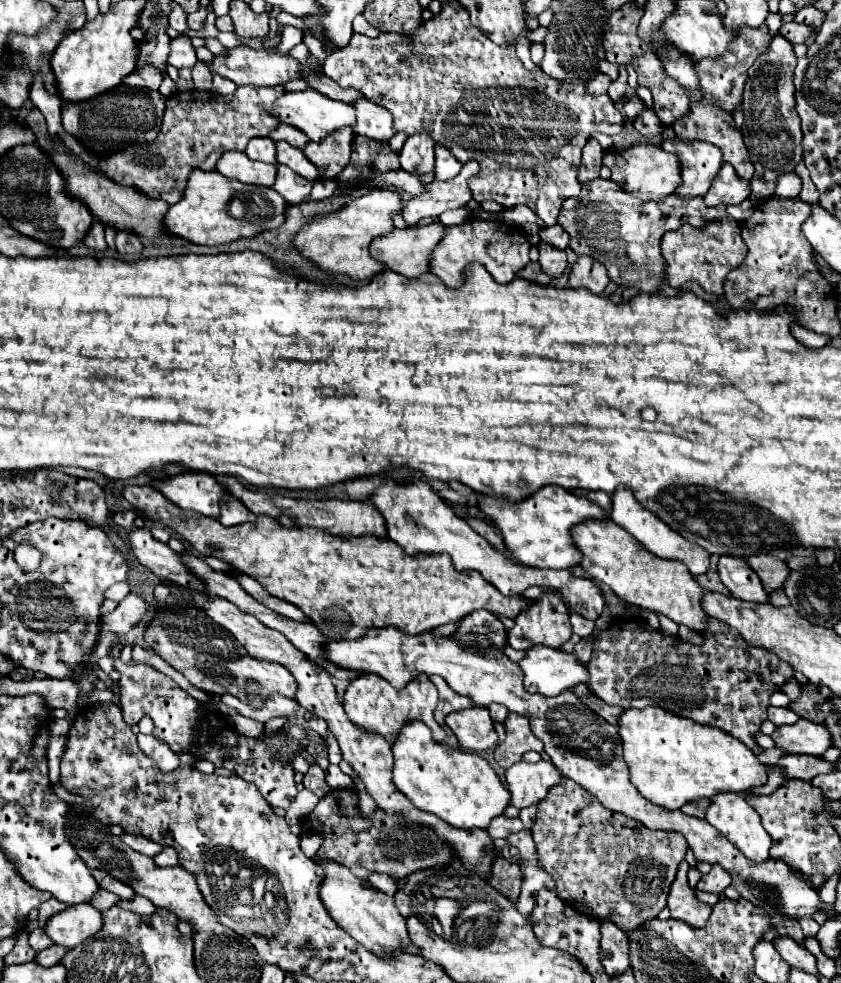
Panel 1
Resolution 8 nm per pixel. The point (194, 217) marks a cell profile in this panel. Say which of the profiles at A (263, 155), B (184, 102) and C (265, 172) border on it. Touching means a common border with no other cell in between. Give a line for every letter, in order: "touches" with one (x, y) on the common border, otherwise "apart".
A: apart
B: touches (187, 180)
C: touches (241, 181)

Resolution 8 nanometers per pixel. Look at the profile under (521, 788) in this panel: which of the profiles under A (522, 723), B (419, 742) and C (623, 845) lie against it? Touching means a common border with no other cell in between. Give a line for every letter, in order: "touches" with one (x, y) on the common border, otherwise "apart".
A: touches (514, 763)
B: touches (509, 792)
C: touches (550, 789)

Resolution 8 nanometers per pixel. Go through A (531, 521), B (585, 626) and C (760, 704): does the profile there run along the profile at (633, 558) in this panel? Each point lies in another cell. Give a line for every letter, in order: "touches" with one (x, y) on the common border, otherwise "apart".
A: touches (573, 538)
B: apart
C: touches (707, 627)

